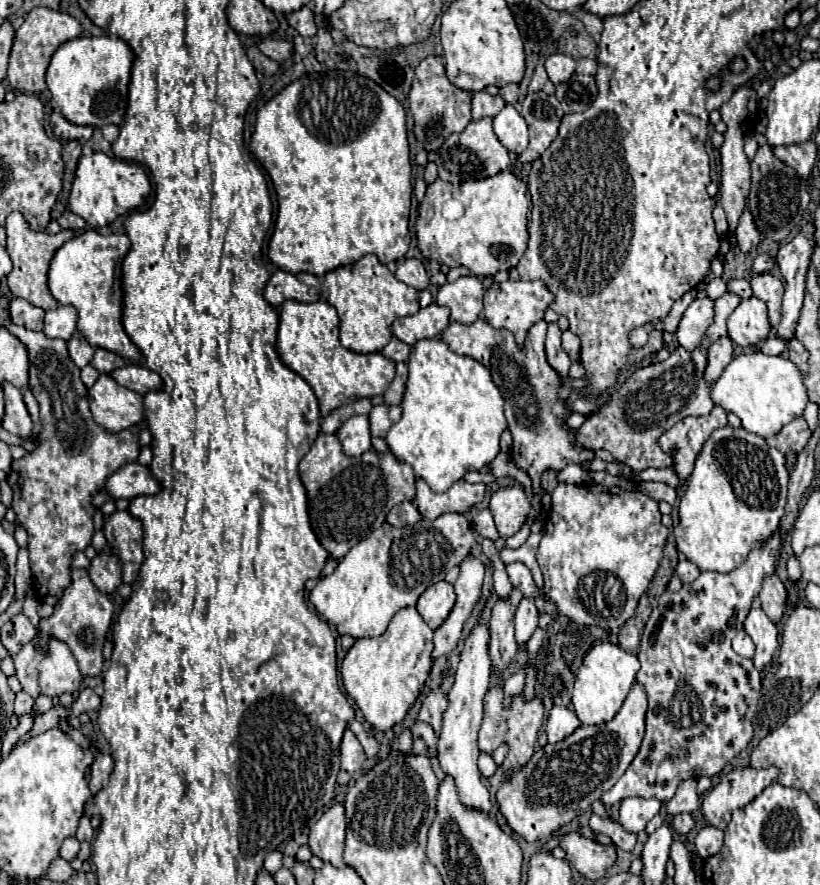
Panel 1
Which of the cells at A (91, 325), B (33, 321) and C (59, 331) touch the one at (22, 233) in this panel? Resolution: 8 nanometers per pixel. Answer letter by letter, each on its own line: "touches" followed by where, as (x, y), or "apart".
A: touches (49, 267)
B: touches (30, 302)
C: touches (52, 308)

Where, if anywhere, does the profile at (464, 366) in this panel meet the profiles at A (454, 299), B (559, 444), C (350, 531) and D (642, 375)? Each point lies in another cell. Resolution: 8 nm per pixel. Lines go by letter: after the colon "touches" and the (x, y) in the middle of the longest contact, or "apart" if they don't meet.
A: apart
B: touches (485, 368)
C: touches (404, 462)
D: apart

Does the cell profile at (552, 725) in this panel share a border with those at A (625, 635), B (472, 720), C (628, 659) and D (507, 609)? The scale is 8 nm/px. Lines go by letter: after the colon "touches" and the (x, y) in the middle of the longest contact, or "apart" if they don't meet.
A: apart
B: apart
C: touches (576, 715)
D: apart

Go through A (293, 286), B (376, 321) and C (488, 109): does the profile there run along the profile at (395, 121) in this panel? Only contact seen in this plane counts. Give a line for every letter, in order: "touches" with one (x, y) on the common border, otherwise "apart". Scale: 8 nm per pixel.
A: touches (300, 271)
B: touches (357, 260)
C: apart

